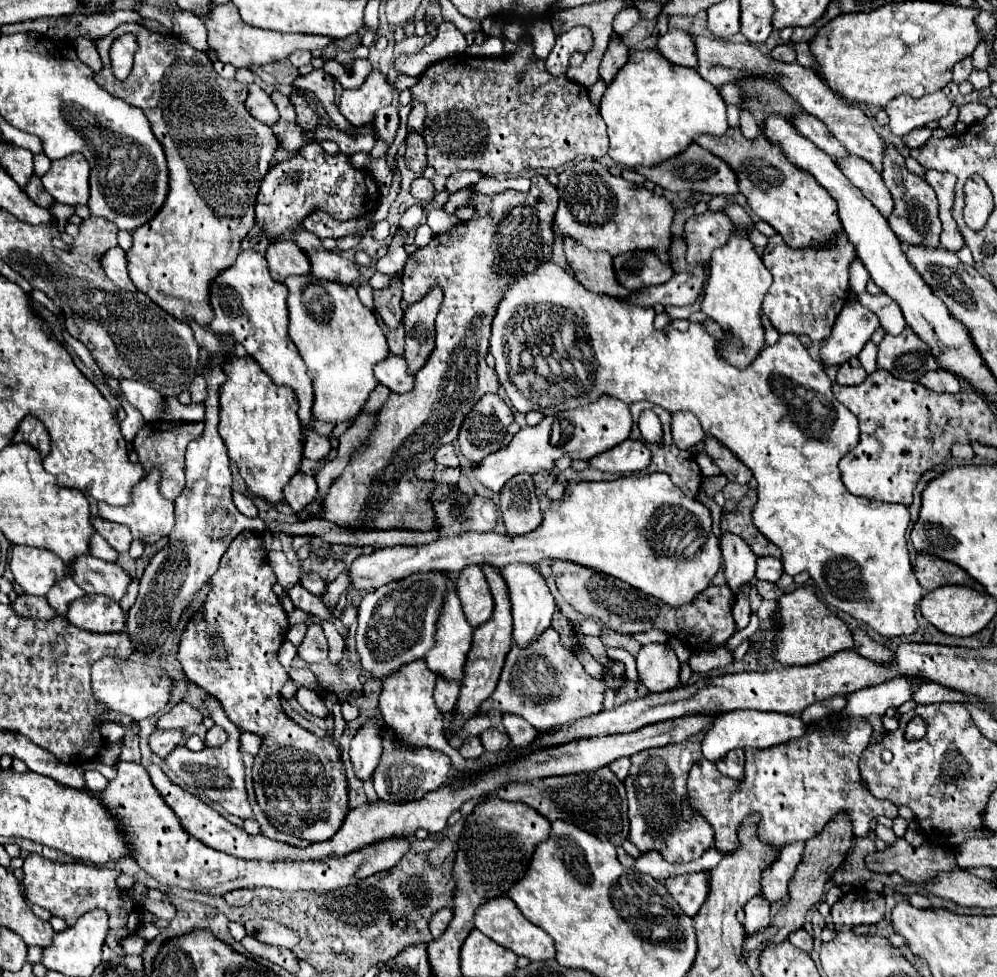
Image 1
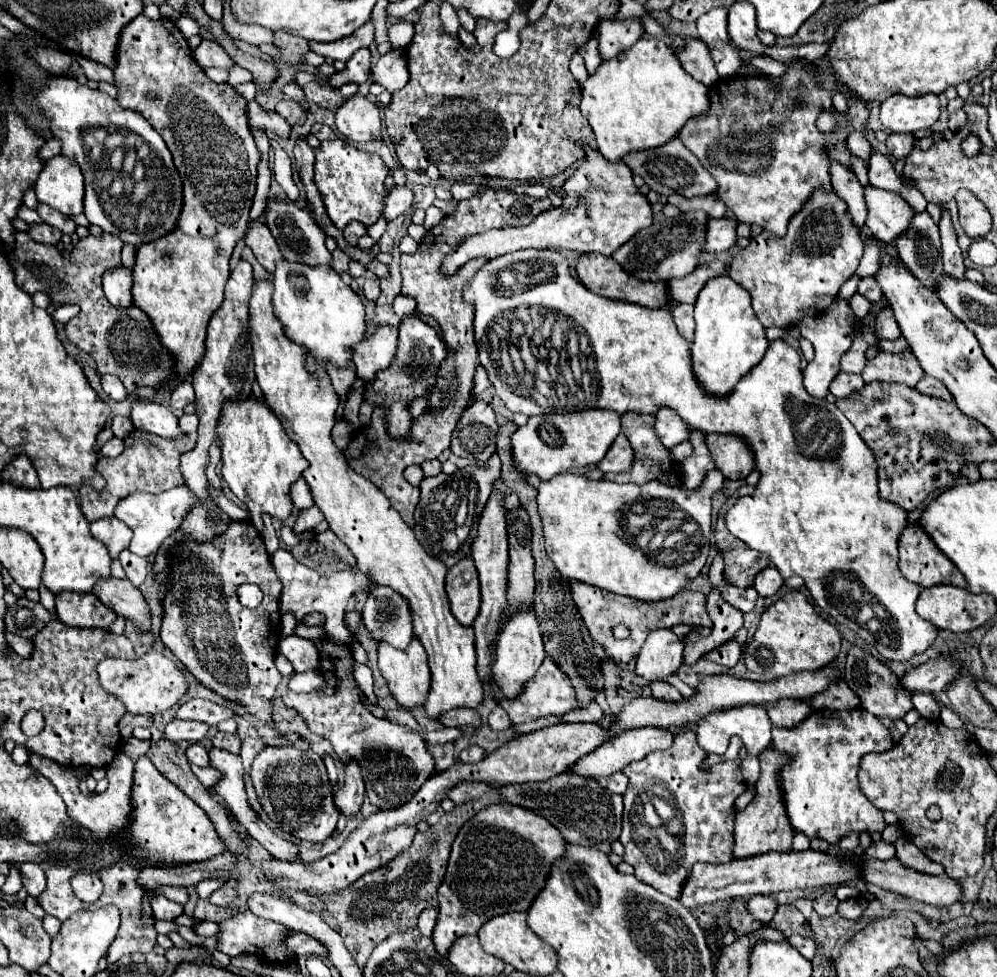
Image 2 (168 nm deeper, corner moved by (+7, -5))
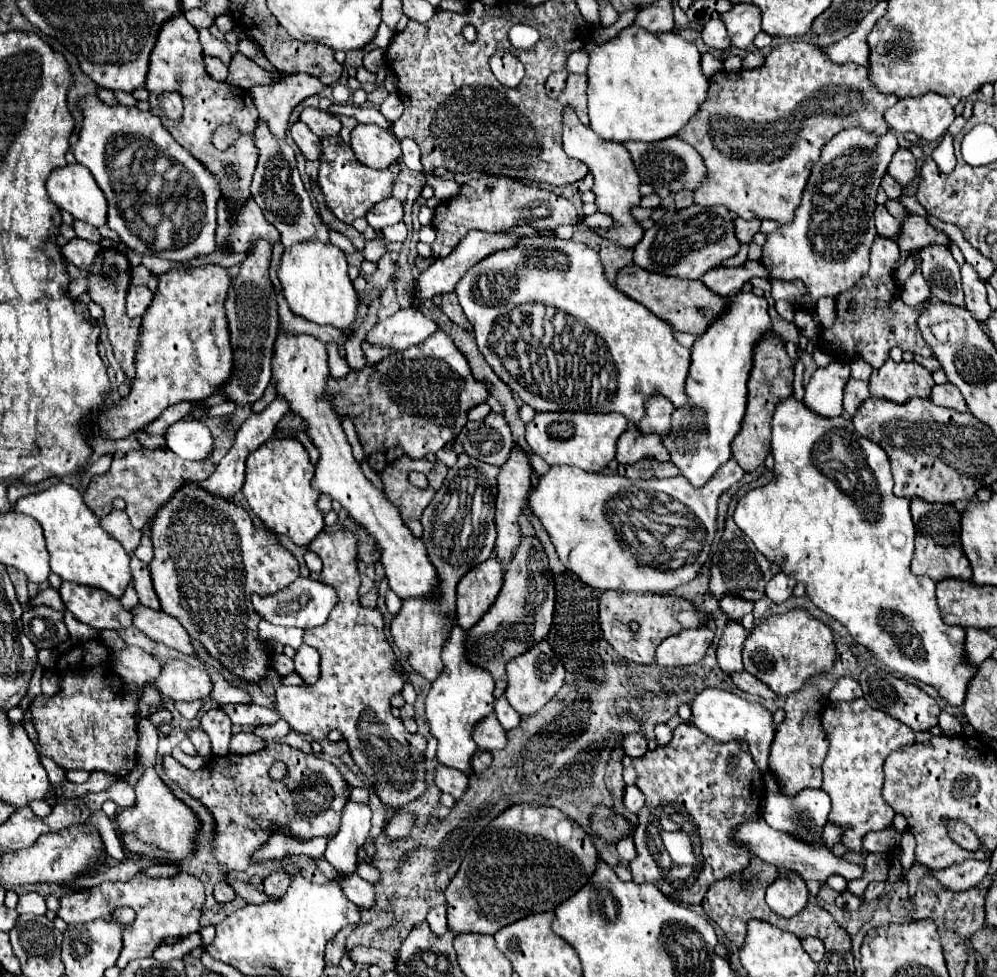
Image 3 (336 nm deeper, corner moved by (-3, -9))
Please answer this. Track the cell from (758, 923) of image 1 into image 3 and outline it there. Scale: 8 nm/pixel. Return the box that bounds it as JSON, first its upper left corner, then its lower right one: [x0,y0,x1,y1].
[767,875,807,917]

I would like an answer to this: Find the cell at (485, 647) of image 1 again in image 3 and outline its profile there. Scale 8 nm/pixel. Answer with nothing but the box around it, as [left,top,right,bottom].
[493,449,531,563]

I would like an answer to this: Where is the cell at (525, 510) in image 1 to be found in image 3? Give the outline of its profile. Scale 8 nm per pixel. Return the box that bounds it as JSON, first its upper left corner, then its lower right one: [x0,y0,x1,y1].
[467,537,555,697]

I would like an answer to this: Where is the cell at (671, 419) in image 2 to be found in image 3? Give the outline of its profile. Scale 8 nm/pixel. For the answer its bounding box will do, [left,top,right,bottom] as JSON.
[637,395,673,437]

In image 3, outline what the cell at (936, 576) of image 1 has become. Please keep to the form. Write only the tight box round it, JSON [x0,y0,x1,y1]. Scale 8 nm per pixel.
[911,499,973,583]

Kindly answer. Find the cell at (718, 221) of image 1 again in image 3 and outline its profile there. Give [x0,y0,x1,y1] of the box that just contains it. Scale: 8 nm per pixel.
[735,219,759,243]

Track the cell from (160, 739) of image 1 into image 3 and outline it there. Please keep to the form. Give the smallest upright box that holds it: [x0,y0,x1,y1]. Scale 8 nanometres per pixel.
[199,709,231,757]

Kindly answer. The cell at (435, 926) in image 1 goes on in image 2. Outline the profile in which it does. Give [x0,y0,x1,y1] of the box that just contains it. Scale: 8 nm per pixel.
[417,907,437,937]

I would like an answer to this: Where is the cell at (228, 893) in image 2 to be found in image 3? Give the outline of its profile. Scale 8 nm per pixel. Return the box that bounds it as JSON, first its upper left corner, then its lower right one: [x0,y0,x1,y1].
[215,881,237,903]

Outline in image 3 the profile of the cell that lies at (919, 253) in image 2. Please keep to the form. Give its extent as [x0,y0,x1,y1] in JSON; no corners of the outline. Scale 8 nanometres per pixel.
[919,245,963,305]

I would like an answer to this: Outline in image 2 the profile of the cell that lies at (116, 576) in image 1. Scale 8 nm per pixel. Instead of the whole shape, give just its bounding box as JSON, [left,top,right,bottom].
[93,577,151,633]

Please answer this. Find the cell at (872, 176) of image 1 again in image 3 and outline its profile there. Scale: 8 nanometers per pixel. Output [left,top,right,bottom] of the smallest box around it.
[895,213,949,268]

